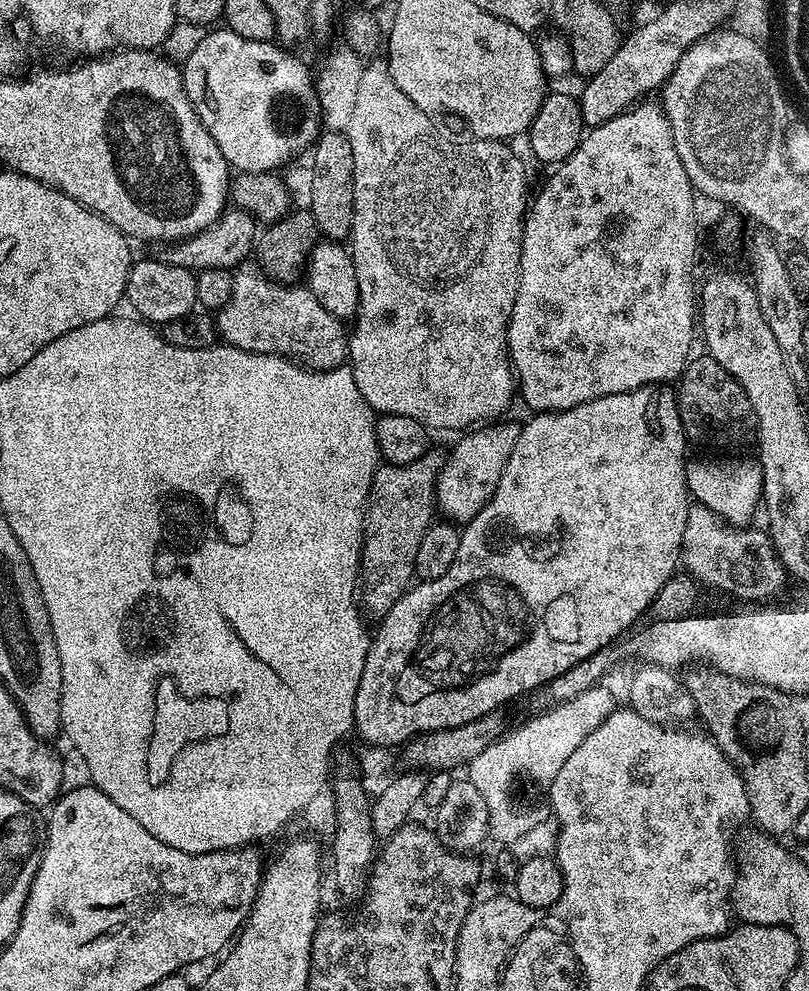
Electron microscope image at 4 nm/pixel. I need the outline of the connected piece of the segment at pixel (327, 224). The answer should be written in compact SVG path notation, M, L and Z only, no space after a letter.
M321 131L311 149L311 156L312 205L310 205L310 211L314 222L320 228L321 237L347 237L352 230L352 199L354 198L354 158L347 135L343 131Z

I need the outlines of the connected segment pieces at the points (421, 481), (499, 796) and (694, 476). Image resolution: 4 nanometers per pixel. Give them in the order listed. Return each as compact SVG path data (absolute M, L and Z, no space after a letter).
M429 450L409 464L384 462L376 469L364 514L364 545L360 548L358 577L358 600L369 617L383 618L413 583L418 545L434 520L436 479L445 457L443 451Z
M595 686L569 700L551 705L549 712L541 716L532 716L525 724L517 726L513 732L505 731L499 740L495 740L478 758L466 765L466 779L482 794L486 802L486 814L489 815L488 831L491 839L501 840L501 845L512 846L515 840L520 840L532 828L532 816L516 804L512 791L516 788L516 775L525 776L528 780L544 780L551 782L562 770L566 758L578 750L584 741L610 714L616 711L618 701L604 689Z
M692 460L684 469L688 491L697 504L704 504L714 515L733 526L747 525L761 507L764 494L764 471L752 460Z

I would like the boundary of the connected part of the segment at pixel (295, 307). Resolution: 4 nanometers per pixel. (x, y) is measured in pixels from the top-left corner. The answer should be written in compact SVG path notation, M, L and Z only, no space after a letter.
M252 262L235 269L232 282L230 302L214 316L219 339L229 348L291 358L314 372L339 368L348 360L345 325L328 313L308 287L271 280Z

